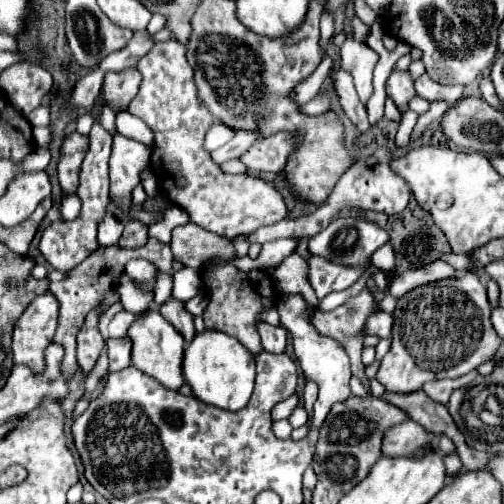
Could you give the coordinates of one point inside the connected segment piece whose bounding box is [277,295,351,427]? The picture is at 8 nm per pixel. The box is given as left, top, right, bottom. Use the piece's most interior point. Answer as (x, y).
(322, 359)

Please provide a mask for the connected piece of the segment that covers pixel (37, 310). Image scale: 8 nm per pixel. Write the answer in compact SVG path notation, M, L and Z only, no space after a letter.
M45 293L35 297L13 331L13 355L17 365L27 365L33 373L45 369L45 347L53 341L59 317L59 301Z

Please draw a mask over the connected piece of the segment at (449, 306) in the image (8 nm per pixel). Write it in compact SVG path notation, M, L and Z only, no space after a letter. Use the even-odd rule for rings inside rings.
M465 273L463 277L455 279L443 279L435 281L423 287L417 287L403 295L397 303L397 309L393 313L395 325L393 325L393 343L391 351L383 357L381 367L377 371L377 381L385 387L385 391L391 393L413 393L419 391L427 381L435 379L435 373L431 369L451 369L451 377L459 377L459 361L467 361L467 373L477 369L485 361L495 361L495 365L501 365L501 359L495 359L501 337L495 333L491 325L491 303L487 301L485 283L475 273Z

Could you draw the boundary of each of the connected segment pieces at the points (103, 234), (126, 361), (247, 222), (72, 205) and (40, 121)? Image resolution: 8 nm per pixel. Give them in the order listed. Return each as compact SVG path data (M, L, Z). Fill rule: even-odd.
M105 215L101 219L101 225L98 226L97 241L99 245L117 245L119 237L123 233L123 223L113 217L113 215Z
M129 337L107 339L109 345L109 371L121 371L131 365L131 341Z
M163 41L155 43L153 49L141 57L137 63L137 69L143 75L139 93L135 99L129 103L129 113L143 119L155 133L155 143L153 143L153 157L151 157L151 167L153 173L159 181L159 191L175 205L185 209L189 213L189 221L199 225L201 229L207 229L211 233L217 233L225 239L237 237L237 235L249 235L255 229L263 225L273 225L281 221L287 215L287 207L283 203L283 197L277 193L277 189L253 175L227 175L219 169L217 163L211 161L209 153L203 149L203 137L207 129L213 123L211 113L197 101L197 87L193 83L193 71L185 59L185 47L175 41Z
M73 193L73 195L63 195L63 203L61 203L61 215L67 221L73 221L73 217L77 217L77 213L81 211L81 199Z
M39 107L39 109L31 111L27 119L29 119L29 123L31 123L33 127L45 127L45 123L49 123L49 109Z

